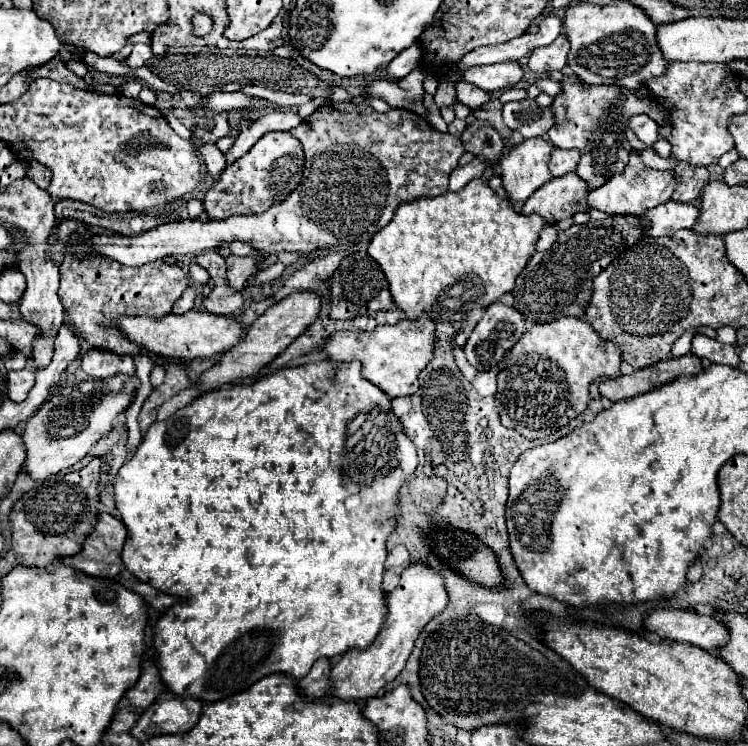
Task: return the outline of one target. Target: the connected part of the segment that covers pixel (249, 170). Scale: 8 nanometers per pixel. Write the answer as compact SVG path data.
M285 131L263 135L247 155L225 167L221 177L205 195L205 211L213 219L227 219L233 215L255 215L267 211L275 201L285 199L301 181L303 153L301 143Z

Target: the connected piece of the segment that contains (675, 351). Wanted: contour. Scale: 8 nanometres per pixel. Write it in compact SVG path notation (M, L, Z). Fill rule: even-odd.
M696 328L686 331L679 337L679 339L674 343L671 356L672 357L680 357L690 353L691 350L691 341L696 333Z

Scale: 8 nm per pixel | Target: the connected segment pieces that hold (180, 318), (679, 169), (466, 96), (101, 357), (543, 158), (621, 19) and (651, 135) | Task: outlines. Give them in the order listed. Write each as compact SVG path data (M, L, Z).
M187 311L183 315L169 313L161 319L151 317L117 317L115 325L121 333L143 351L167 357L167 359L183 359L191 361L197 357L211 357L217 353L227 353L233 345L237 345L243 337L243 325L235 317L219 317L207 311Z
M677 163L675 167L671 167L671 173L679 179L679 185L673 191L671 199L679 203L691 203L693 199L697 199L709 181L709 171L705 167L691 167L685 163Z
M461 79L461 81L457 81L457 101L467 105L469 109L479 109L491 101L491 93Z
M89 349L81 357L81 369L93 379L109 379L113 375L135 375L135 363L131 355L117 355L107 349Z
M535 137L525 139L523 143L515 145L511 153L501 157L499 169L509 201L523 203L533 191L551 179L547 167L551 151L553 147L545 139Z
M571 1L563 15L563 33L571 43L567 65L589 85L621 85L639 89L649 79L665 73L665 61L657 45L657 27L629 1L617 1L607 7Z
M633 115L629 119L629 129L633 129L633 133L639 137L639 141L643 141L647 145L653 145L657 141L659 125L653 119L649 119L647 115Z

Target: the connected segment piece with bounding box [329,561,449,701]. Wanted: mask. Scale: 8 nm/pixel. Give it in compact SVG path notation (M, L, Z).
M417 561L417 565L413 563L411 567L407 567L401 573L401 581L395 591L387 595L387 617L375 641L365 651L347 651L333 665L329 675L331 693L345 701L365 701L369 697L375 697L387 683L391 683L403 671L419 633L431 617L435 617L447 607L447 601L449 597L443 579L437 571L433 571L421 561Z

